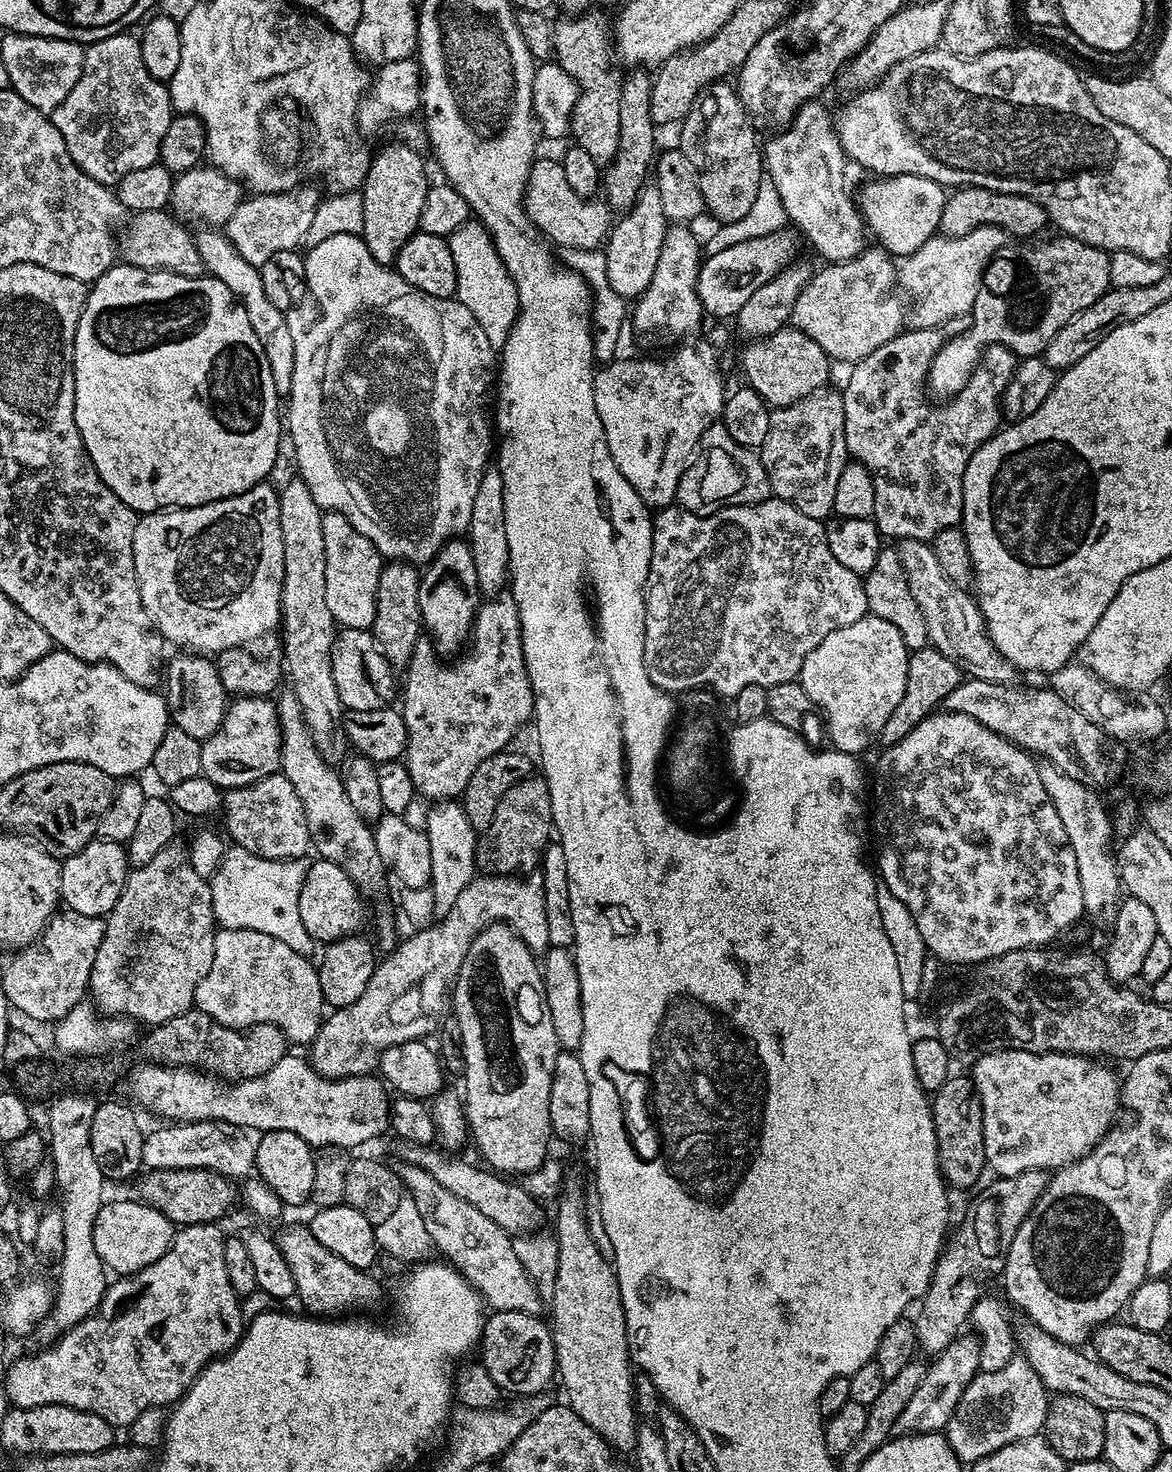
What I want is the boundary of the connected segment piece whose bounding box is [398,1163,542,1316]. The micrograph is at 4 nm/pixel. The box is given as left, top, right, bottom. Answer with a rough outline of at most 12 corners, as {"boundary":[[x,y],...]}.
{"boundary":[[426,1170],[398,1173],[433,1249],[492,1312],[540,1316],[513,1237]]}

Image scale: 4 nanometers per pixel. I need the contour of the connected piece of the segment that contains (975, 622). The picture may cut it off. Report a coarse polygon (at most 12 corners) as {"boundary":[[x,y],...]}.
{"boundary":[[899,541],[929,645],[973,680],[1018,670],[988,636],[973,593],[931,543]]}

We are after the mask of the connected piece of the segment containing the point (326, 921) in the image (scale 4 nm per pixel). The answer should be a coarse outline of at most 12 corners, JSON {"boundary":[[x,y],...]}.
{"boundary":[[313,859],[298,914],[313,941],[354,936],[360,892],[334,862]]}

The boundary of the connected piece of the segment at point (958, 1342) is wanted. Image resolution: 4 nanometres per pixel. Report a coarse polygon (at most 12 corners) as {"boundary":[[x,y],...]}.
{"boundary":[[961,1335],[928,1364],[893,1437],[943,1433],[980,1371]]}

